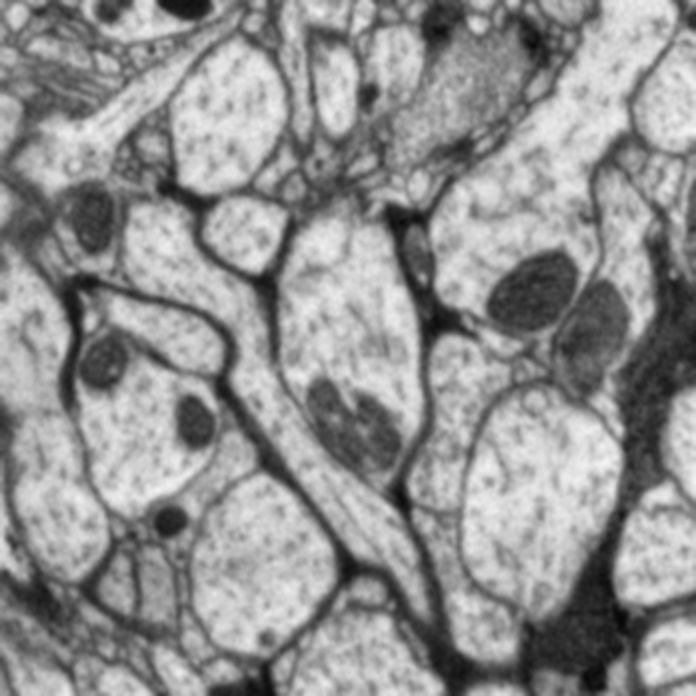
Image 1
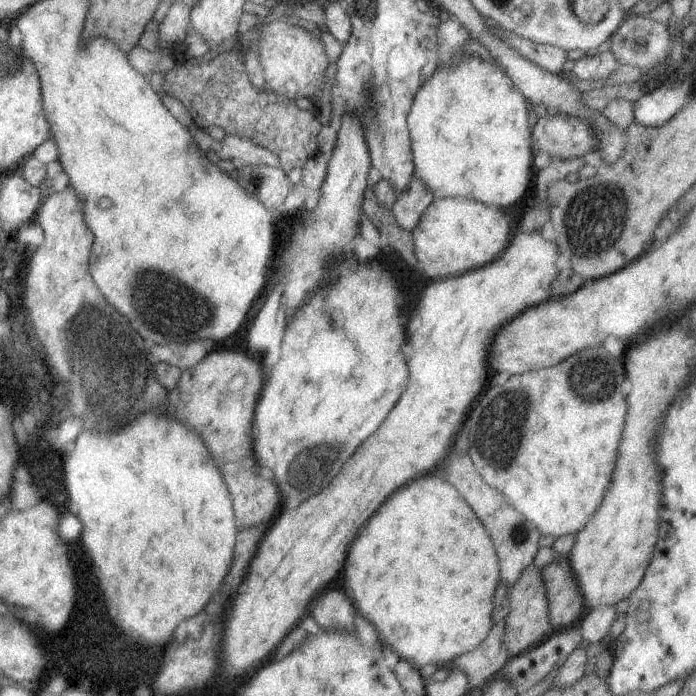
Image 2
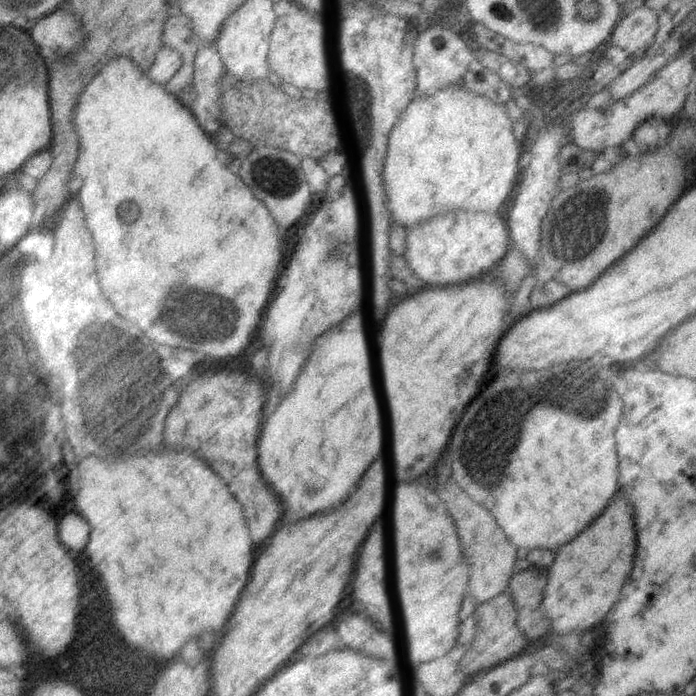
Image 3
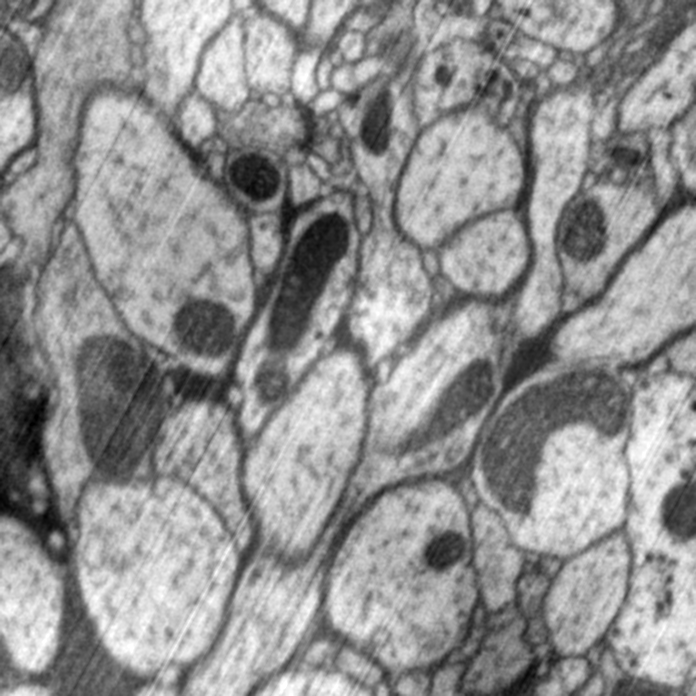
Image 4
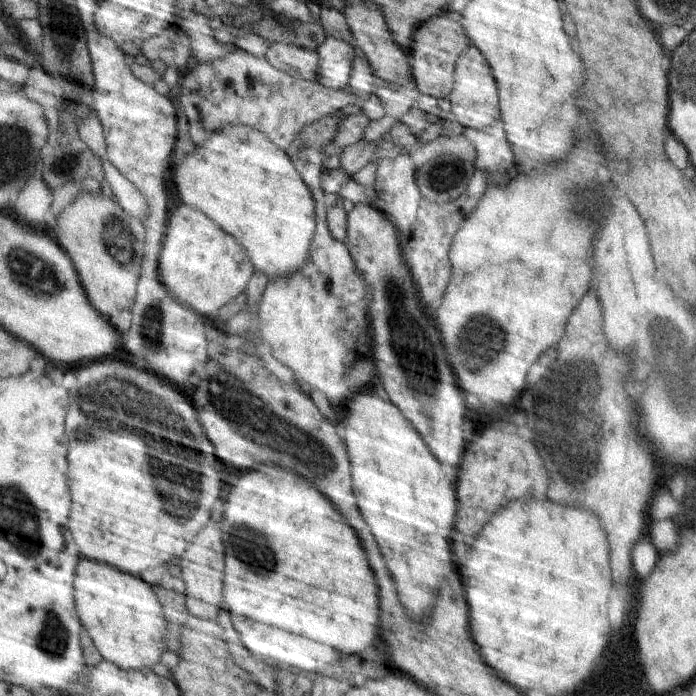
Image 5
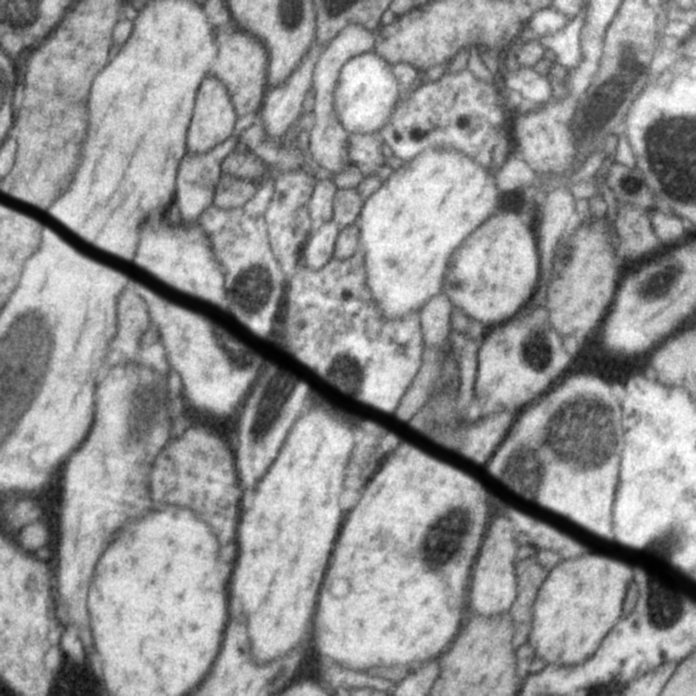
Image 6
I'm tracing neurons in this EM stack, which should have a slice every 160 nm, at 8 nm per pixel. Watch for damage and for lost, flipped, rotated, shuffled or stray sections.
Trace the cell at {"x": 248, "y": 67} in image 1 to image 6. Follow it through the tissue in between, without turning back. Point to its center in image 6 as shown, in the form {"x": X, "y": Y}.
{"x": 417, "y": 218}

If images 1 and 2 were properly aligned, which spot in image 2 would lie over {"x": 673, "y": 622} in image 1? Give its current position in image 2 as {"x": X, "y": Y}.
{"x": 22, "y": 622}

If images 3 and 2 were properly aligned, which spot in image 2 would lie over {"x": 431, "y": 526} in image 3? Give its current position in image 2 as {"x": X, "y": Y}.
{"x": 451, "y": 524}

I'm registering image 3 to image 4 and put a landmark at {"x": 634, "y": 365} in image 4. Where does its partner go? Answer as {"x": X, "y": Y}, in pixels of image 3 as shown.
{"x": 622, "y": 366}

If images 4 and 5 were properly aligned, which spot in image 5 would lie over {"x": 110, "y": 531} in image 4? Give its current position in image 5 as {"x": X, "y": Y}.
{"x": 585, "y": 531}

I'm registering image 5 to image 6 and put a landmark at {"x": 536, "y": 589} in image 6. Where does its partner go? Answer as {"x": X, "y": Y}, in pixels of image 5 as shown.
{"x": 170, "y": 609}

